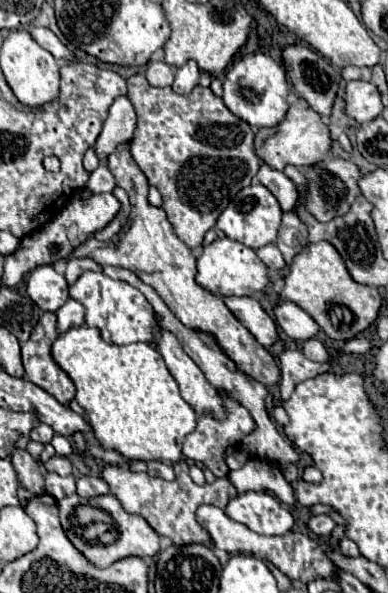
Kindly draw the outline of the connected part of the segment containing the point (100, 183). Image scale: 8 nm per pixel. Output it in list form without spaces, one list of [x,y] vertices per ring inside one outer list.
[[[101,163],[101,165],[90,174],[87,184],[84,187],[76,188],[75,192],[84,188],[88,188],[91,193],[107,193],[107,191],[113,191],[113,189],[115,189],[115,179],[113,179],[113,175],[111,175],[111,171],[107,169],[105,163]]]

